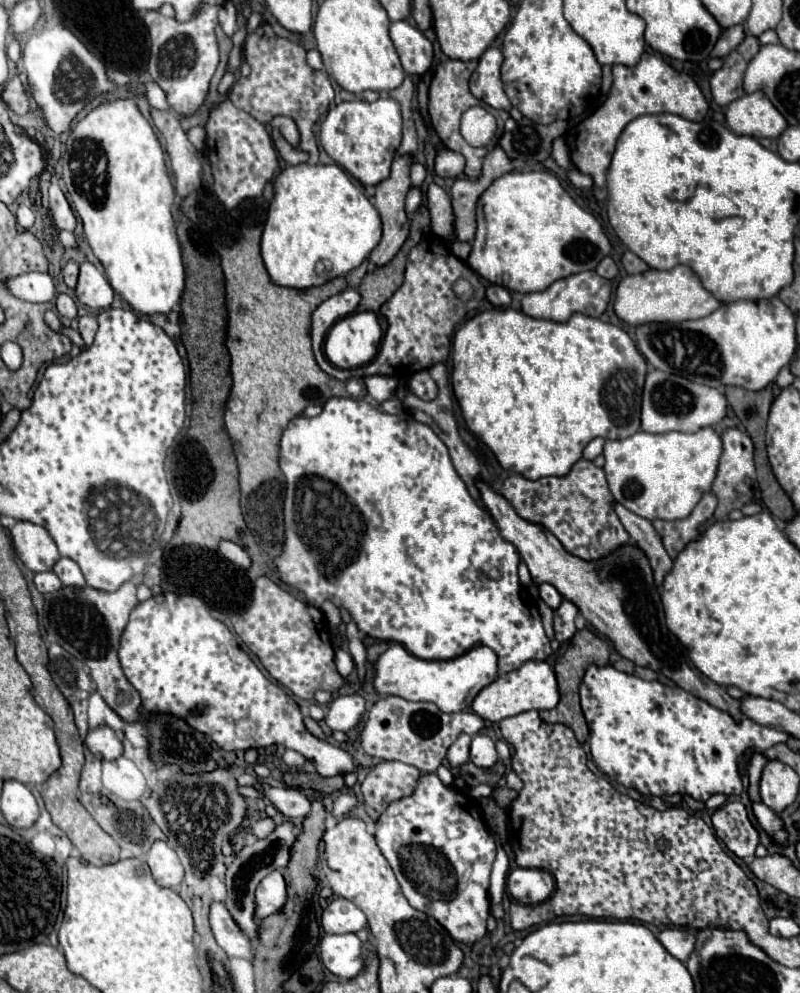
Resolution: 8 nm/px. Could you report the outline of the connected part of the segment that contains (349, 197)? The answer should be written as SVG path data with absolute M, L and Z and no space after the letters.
M289 165L277 175L273 187L275 197L269 205L261 237L261 257L273 283L293 289L309 289L315 285L323 285L359 267L377 247L381 239L381 217L339 165Z

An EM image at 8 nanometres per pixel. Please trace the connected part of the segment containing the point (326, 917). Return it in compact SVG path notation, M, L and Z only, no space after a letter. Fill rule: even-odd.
M335 897L323 911L321 925L325 933L357 933L367 925L363 911L347 899Z

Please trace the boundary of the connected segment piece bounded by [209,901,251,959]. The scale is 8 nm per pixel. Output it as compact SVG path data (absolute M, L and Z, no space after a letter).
M219 901L211 903L209 923L211 923L211 931L213 931L219 947L223 947L227 951L227 955L251 959L251 941L239 931L237 923L233 921L233 917L229 915L229 911L225 909L223 903L219 903Z

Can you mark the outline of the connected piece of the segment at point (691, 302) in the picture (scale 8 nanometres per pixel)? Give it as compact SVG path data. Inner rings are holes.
M677 265L669 271L657 271L649 269L639 275L627 275L619 281L615 291L615 315L637 327L645 325L649 321L687 321L687 319L701 319L719 309L721 303L703 289L701 281L695 277L695 273L687 265Z

